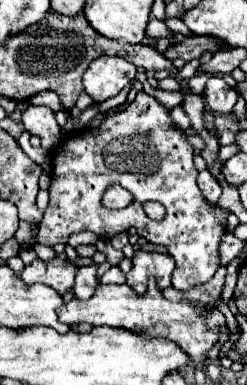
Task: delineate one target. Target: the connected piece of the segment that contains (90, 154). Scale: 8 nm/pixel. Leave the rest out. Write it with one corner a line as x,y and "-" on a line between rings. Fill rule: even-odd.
139,92
137,98
119,114
107,116
107,122
101,122
97,130
85,130
77,136
67,136
55,154
51,156
53,160
53,182
49,188
49,204
43,214
43,220
38,226
37,242
45,246
55,246
65,244
67,238
75,232
89,230
97,234
99,238
107,240
113,238
115,234
127,232
129,228
135,228
139,236
143,236
151,244
163,244
167,246
169,254
175,260
175,272
173,272
173,286
177,290
189,290
193,286
199,286
207,280
213,278
213,274
219,268
219,242
221,236
225,234
223,222
227,220
227,210
217,210
213,208
201,194
195,178
197,178
197,168
195,168
195,148
189,144
187,136
183,130
179,130
169,116
169,110
151,94
-
111,184
121,184
125,190
133,194
133,204
127,206
125,210
109,210
101,204
101,196
107,186
-
147,200
157,200
165,206
167,216
163,222
153,222
145,210
143,202

